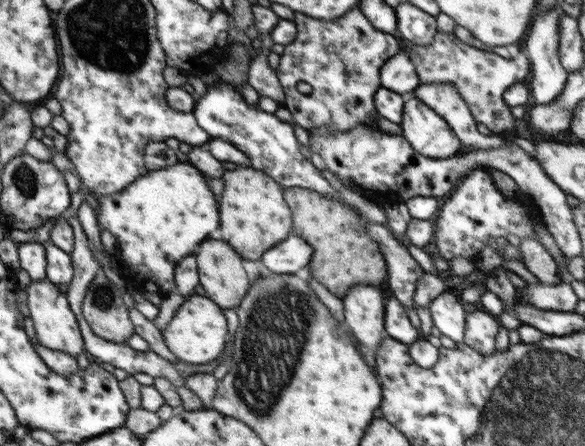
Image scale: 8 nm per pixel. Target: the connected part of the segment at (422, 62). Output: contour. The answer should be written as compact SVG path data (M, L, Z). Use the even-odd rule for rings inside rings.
M437 31L433 42L428 45L413 44L406 55L414 63L420 83L450 83L458 89L462 99L467 103L476 124L482 123L494 134L518 134L515 126L516 118L512 116L510 107L503 100L504 91L516 82L523 81L530 72L530 62L526 52L519 50L518 56L507 59L498 54L486 54L484 50L476 50L448 32Z

